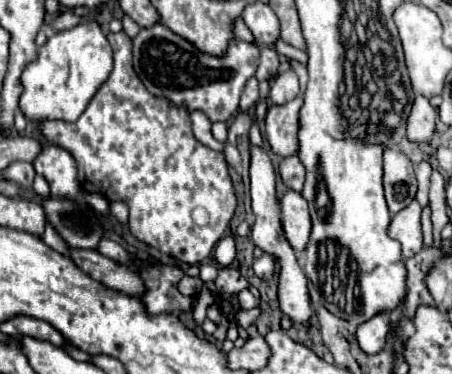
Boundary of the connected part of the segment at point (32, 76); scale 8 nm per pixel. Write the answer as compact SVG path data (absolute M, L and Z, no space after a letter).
M89 18L75 28L61 30L37 50L37 60L27 64L21 74L23 94L19 108L29 120L57 118L75 122L87 108L87 102L95 96L95 90L103 86L113 70L113 52L107 36L97 20Z

